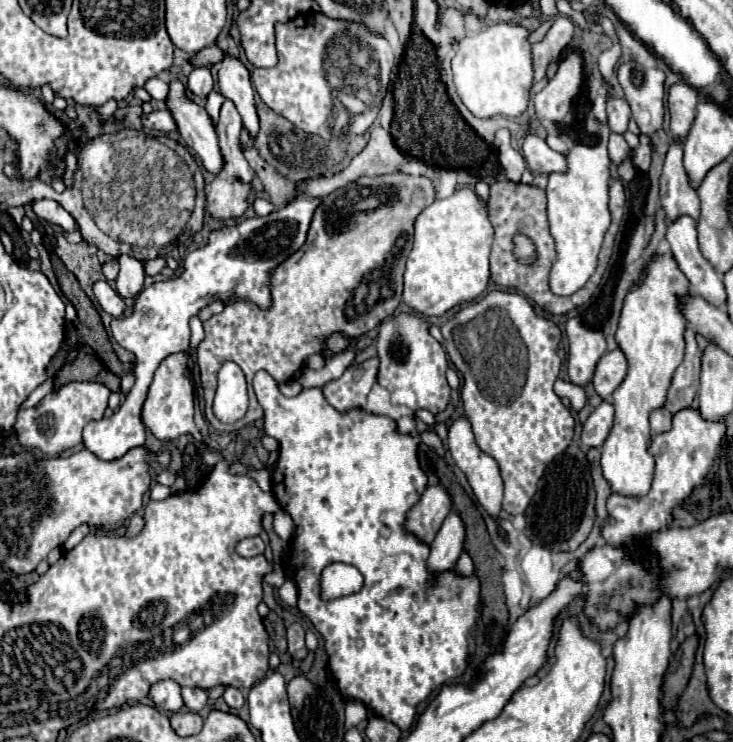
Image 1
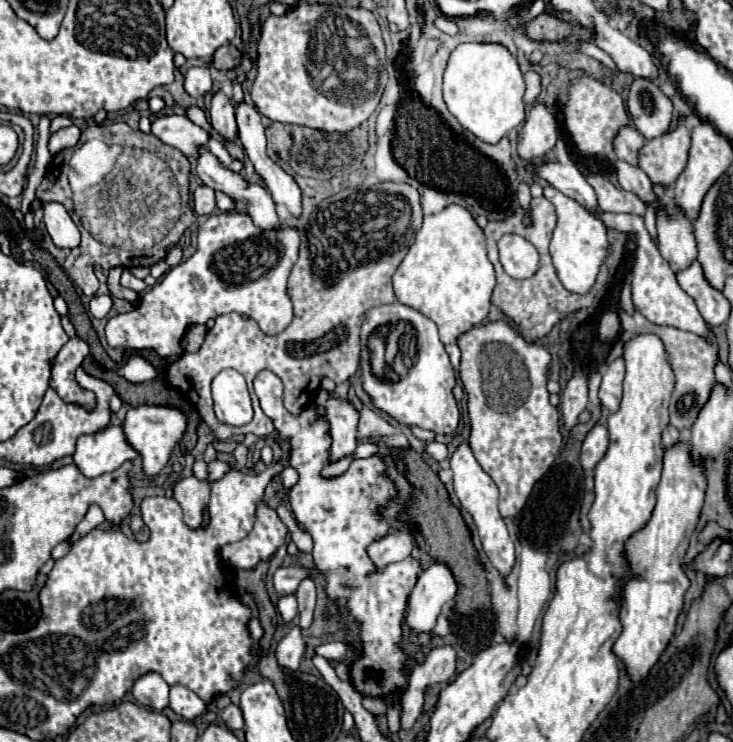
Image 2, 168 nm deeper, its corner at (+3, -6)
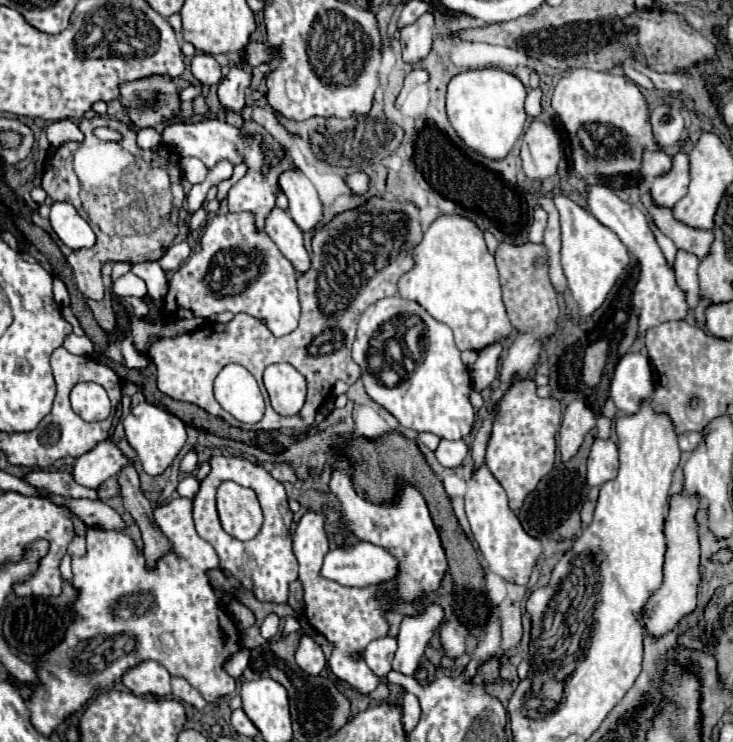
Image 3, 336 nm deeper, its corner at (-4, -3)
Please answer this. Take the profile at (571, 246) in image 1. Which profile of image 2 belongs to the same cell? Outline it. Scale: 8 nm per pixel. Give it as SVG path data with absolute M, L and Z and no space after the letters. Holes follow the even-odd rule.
M545 186L543 196L555 206L557 212L557 226L553 230L553 238L549 246L557 278L569 292L585 294L593 286L601 264L607 258L607 248L609 248L607 226L593 210L577 204L577 200L565 196L563 192L557 192L553 186Z

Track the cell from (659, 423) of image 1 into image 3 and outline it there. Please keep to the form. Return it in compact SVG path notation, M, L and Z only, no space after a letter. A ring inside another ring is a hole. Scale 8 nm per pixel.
M682 433L678 437L678 443L680 443L680 449L682 451L694 451L698 447L698 443L702 441L702 435L700 433Z

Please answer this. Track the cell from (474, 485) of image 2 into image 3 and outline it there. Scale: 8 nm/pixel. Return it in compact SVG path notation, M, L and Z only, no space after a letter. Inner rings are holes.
M482 465L480 469L474 469L466 483L468 483L466 515L468 515L468 521L472 527L472 535L478 543L478 549L484 559L484 571L496 573L510 583L526 585L528 577L542 553L542 543L538 539L530 537L522 529L518 517L508 507L508 499L506 499L502 485L494 479L494 475L488 471L486 465Z

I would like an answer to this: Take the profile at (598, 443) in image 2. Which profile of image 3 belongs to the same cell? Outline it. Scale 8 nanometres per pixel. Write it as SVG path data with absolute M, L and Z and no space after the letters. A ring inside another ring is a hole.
M596 439L586 463L586 483L600 487L616 477L618 469L618 447L612 439Z

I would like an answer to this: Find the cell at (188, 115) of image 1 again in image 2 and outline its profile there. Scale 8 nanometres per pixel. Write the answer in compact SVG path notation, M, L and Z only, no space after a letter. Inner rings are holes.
M197 148L197 176L201 182L213 190L225 192L237 202L243 202L247 206L249 216L253 218L255 226L261 230L279 228L279 216L275 212L275 202L271 194L261 184L251 184L245 180L239 172L229 170L223 166L217 156L209 152L209 148Z

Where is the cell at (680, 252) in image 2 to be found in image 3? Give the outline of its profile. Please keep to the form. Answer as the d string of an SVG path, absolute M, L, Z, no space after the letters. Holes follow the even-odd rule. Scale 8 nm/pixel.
M678 251L674 263L676 283L686 295L688 309L694 309L698 305L698 263L698 257L686 251Z

